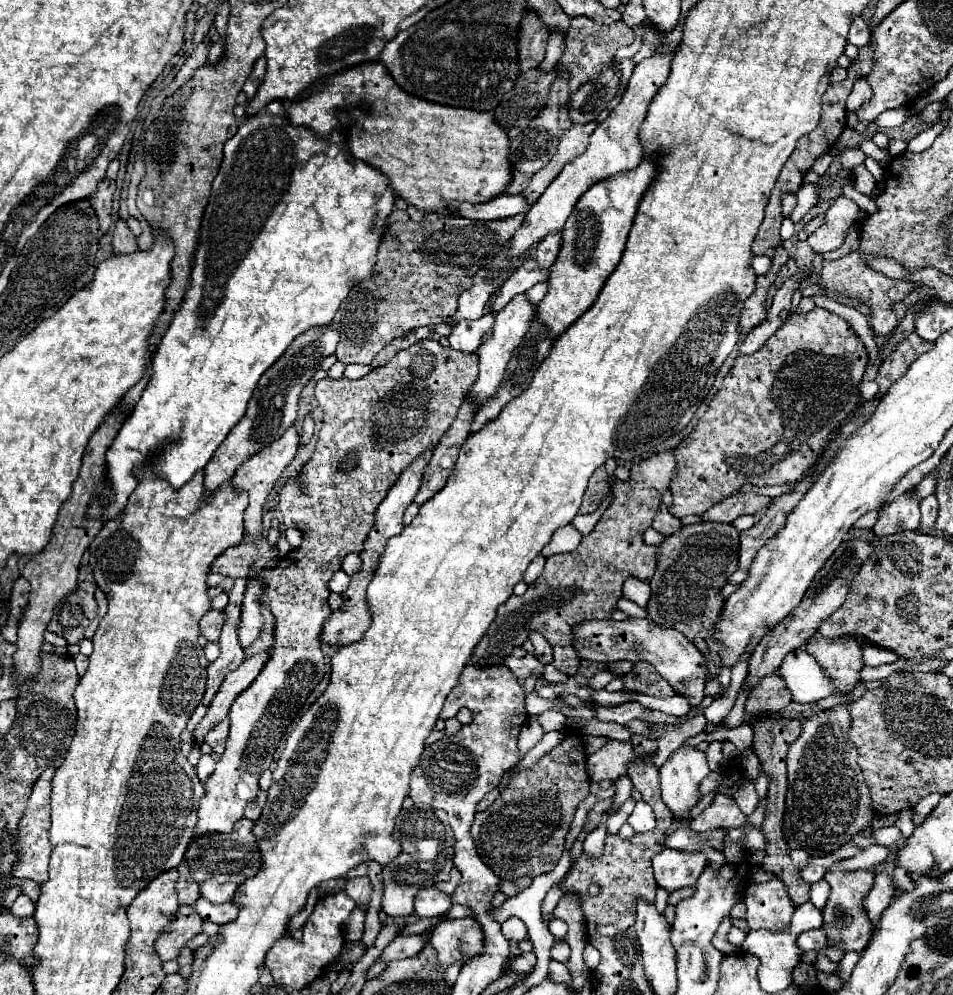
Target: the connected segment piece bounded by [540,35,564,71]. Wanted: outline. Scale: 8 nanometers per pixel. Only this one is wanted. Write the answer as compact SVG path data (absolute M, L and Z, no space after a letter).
M550 35L550 39L548 39L548 49L546 49L546 57L544 57L544 61L540 63L540 69L542 69L542 71L554 69L554 65L556 65L558 59L562 57L562 53L564 53L564 41L560 41L560 37L552 37L552 35Z

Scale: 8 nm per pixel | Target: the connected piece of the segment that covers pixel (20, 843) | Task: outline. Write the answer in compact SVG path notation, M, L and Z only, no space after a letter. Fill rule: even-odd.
M46 769L32 787L28 805L18 823L18 839L16 839L18 861L12 865L14 877L26 877L26 879L34 879L38 883L46 881L46 877L48 877L48 859L50 859L48 827L50 827L50 781L52 781L52 775L54 775L54 769Z

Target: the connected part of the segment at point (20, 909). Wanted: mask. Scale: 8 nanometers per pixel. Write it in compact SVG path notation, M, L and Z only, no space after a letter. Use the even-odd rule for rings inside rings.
M28 897L16 899L16 901L14 901L14 905L10 907L10 913L12 913L12 915L16 915L18 919L32 917L32 915L34 915L34 903L32 903Z

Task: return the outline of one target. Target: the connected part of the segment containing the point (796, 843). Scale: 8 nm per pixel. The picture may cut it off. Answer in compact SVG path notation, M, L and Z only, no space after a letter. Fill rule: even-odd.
M846 705L816 713L802 723L800 737L788 749L788 793L784 813L784 837L790 849L834 851L874 817L870 793L856 763L856 747L848 739L850 715Z

